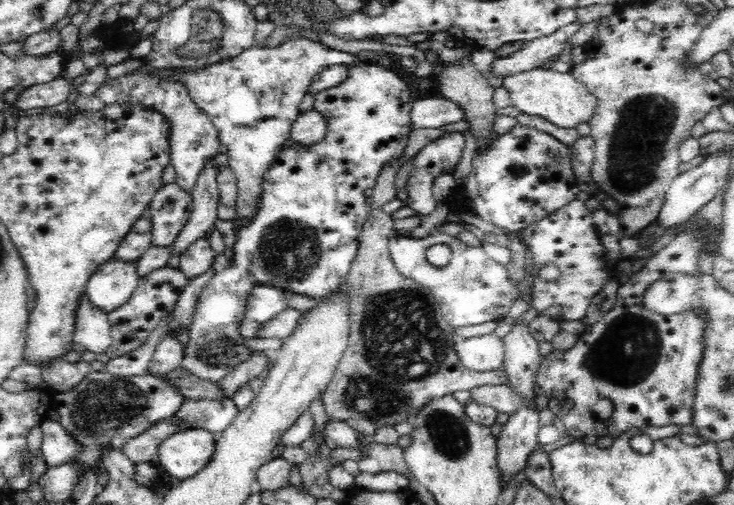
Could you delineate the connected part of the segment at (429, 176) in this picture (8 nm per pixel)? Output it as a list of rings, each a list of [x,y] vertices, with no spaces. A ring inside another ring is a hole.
[[[451,132],[445,133],[441,137],[429,142],[419,153],[416,154],[414,160],[414,167],[409,174],[406,184],[406,194],[404,198],[404,205],[408,208],[412,208],[416,212],[417,216],[428,216],[432,214],[436,208],[436,202],[432,197],[432,183],[434,178],[441,173],[454,174],[457,164],[462,159],[462,151],[465,146],[465,137],[463,132]]]

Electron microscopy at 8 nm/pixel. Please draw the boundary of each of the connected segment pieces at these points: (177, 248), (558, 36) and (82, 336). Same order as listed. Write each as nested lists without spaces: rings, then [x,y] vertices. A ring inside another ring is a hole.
[[[215,157],[209,159],[202,173],[198,175],[196,186],[194,186],[191,195],[193,208],[190,218],[169,246],[169,252],[182,254],[190,244],[206,236],[207,232],[214,226],[218,220],[217,208],[219,205],[219,190],[216,180]]]
[[[576,20],[573,24],[568,24],[556,30],[554,34],[534,41],[525,42],[524,48],[518,52],[504,56],[496,57],[490,66],[490,74],[505,78],[513,73],[520,73],[542,67],[545,61],[553,56],[560,56],[570,43],[570,38],[581,28],[581,23]]]
[[[82,294],[80,305],[76,310],[73,341],[84,346],[88,352],[104,354],[112,346],[110,321],[107,312],[94,307],[88,296]]]

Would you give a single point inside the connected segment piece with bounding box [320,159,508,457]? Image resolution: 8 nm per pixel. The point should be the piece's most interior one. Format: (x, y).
(394, 322)

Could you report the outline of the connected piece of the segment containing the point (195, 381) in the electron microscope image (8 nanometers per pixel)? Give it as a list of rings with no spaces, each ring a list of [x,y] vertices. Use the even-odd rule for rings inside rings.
[[[176,368],[168,374],[162,374],[162,379],[172,383],[186,399],[192,400],[218,400],[224,398],[220,383],[218,381],[208,381],[194,376],[184,368]]]

